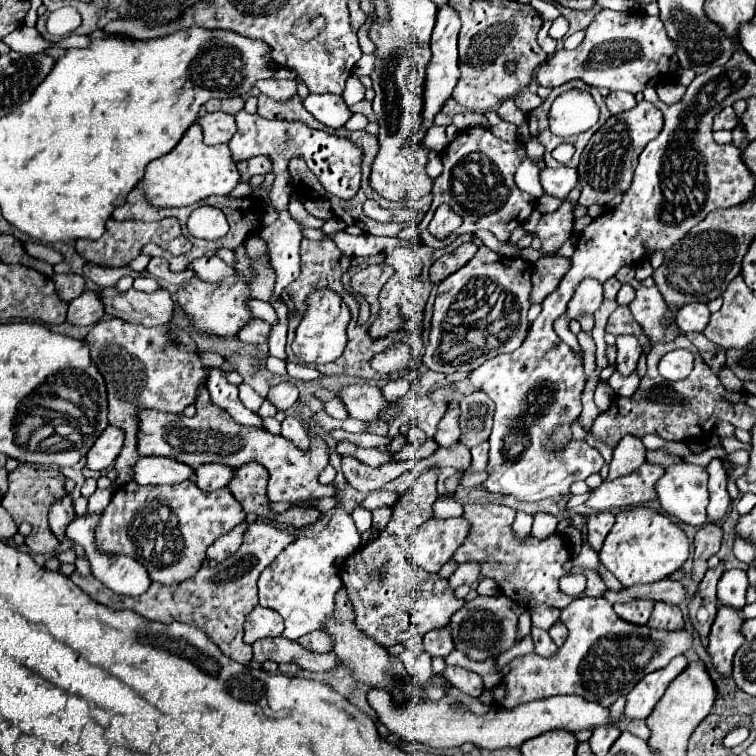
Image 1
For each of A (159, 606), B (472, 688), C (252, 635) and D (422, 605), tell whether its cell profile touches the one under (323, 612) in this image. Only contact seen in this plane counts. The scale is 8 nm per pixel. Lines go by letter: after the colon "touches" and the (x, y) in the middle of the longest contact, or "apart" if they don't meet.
A: touches (267, 566)
B: apart
C: touches (275, 612)
D: touches (351, 553)

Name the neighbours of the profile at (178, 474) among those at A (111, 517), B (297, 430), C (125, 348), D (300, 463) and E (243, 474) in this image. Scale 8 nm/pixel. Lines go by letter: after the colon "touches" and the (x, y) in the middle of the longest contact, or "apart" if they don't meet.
A: touches (159, 484)
B: apart
C: touches (132, 466)
D: touches (171, 458)
E: apart

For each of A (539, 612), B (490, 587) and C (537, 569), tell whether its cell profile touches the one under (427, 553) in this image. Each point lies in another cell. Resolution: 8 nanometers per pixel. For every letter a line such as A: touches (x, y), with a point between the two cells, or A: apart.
A: apart
B: apart
C: touches (466, 537)

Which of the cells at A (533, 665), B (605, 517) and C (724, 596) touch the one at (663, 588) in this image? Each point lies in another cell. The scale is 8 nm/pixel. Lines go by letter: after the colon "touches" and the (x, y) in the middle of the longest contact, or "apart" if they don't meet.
A: touches (607, 600)
B: apart
C: apart

